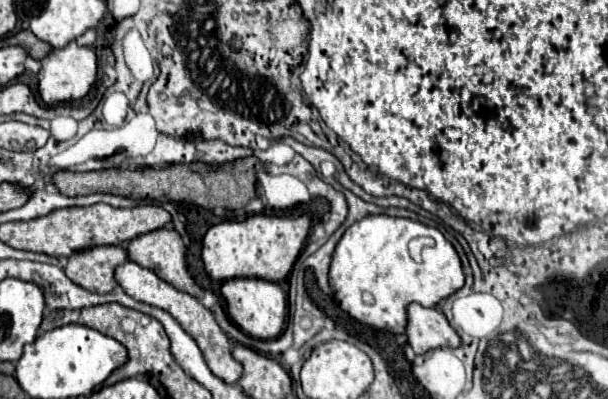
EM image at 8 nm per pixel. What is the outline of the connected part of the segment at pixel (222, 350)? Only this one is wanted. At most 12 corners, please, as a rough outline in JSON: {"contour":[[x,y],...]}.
{"contour":[[133,261],[115,269],[127,295],[171,313],[209,369],[237,383],[243,367],[195,297]]}

